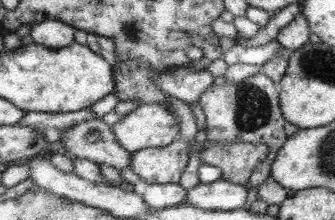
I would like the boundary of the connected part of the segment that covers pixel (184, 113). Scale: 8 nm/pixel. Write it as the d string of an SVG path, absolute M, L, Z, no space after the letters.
M170 96L168 104L172 107L179 118L179 126L182 128L181 135L175 144L171 144L162 148L148 148L140 150L131 155L131 169L140 176L141 180L147 184L168 184L179 183L180 175L184 171L184 167L188 165L188 157L190 157L191 142L195 142L198 127L195 123L195 117L190 106L182 100Z

